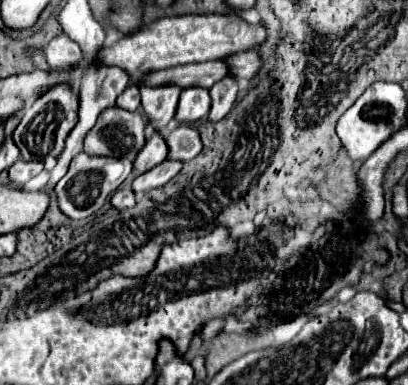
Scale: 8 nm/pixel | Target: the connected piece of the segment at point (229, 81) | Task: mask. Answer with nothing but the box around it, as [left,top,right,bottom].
[208,77,238,123]

